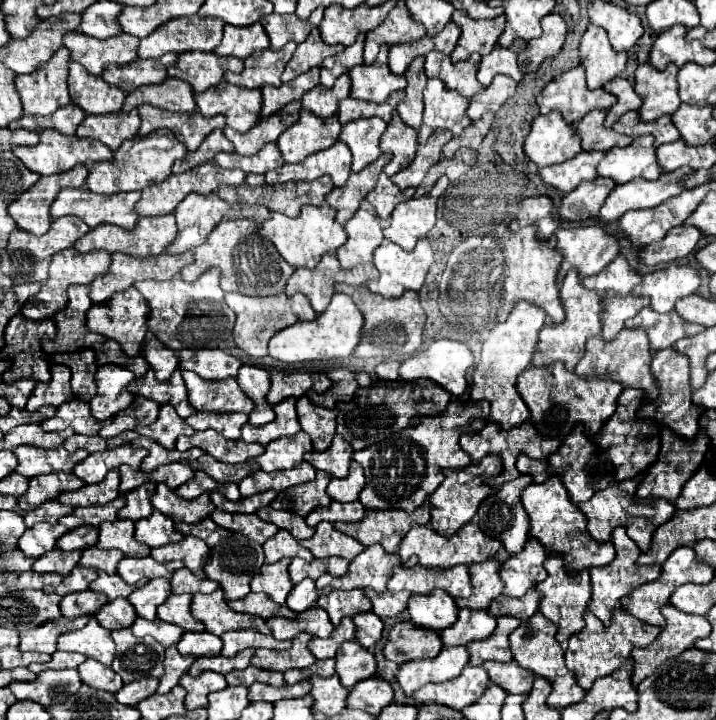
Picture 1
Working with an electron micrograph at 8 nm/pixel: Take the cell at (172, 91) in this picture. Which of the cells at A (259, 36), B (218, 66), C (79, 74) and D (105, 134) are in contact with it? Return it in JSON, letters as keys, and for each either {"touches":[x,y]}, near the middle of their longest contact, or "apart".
{"A":"apart","B":{"touches":[184,81]},"C":{"touches":[123,102]},"D":{"touches":[129,111]}}

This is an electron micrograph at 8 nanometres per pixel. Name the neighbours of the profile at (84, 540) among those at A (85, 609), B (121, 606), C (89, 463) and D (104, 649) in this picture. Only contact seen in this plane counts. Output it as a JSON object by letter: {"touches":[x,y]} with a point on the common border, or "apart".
{"A":"apart","B":"apart","C":"apart","D":"apart"}

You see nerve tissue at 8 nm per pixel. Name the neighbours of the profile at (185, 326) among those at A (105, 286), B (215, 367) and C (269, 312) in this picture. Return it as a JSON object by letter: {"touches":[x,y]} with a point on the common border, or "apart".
{"A":{"touches":[153,279]},"B":{"touches":[204,347]},"C":{"touches":[235,316]}}

